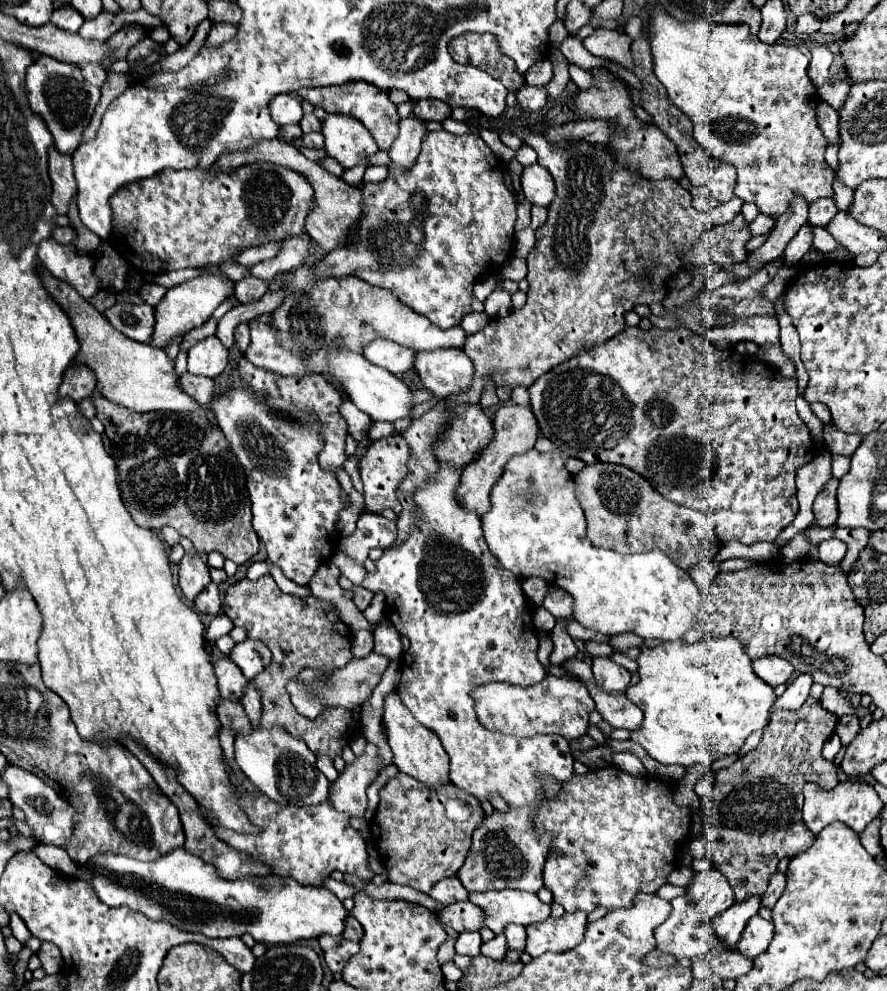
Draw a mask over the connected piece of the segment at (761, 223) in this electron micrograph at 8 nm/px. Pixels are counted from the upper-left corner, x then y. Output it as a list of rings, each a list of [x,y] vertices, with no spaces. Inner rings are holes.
[[[757,215],[757,219],[749,225],[751,235],[765,235],[774,229],[775,220],[767,215]]]

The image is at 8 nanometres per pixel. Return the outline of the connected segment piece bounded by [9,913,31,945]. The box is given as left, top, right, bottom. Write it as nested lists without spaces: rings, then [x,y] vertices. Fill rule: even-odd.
[[[13,913],[11,915],[11,923],[9,923],[9,927],[11,927],[11,931],[13,931],[13,935],[25,945],[27,943],[27,939],[31,937],[31,933],[29,933],[29,929],[27,929],[27,925]]]

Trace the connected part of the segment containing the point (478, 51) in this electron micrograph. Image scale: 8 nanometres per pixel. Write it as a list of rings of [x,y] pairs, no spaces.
[[[463,33],[449,41],[449,53],[457,63],[487,71],[501,81],[507,91],[519,91],[525,85],[525,77],[517,73],[515,63],[499,51],[495,37],[489,33]]]

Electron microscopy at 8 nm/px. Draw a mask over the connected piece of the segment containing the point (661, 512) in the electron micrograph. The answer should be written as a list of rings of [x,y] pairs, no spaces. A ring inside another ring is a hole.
[[[613,463],[585,465],[575,475],[575,485],[577,499],[587,519],[587,539],[595,547],[625,555],[659,549],[683,571],[689,571],[703,559],[711,559],[719,551],[711,517],[697,509],[667,501],[643,477],[627,467]]]

